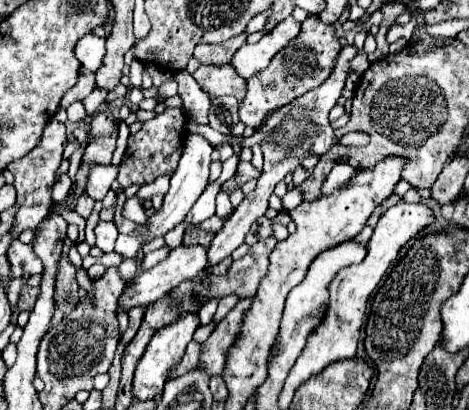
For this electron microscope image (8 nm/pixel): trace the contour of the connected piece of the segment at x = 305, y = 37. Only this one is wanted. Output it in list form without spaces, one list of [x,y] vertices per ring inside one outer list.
[[[308,15],[302,21],[298,37],[294,37],[280,53],[276,53],[264,71],[248,79],[248,93],[240,103],[240,121],[244,121],[250,127],[260,127],[262,119],[270,111],[280,109],[296,97],[304,95],[306,91],[322,85],[328,79],[338,53],[340,43],[334,33],[334,27],[322,23],[318,15]]]

